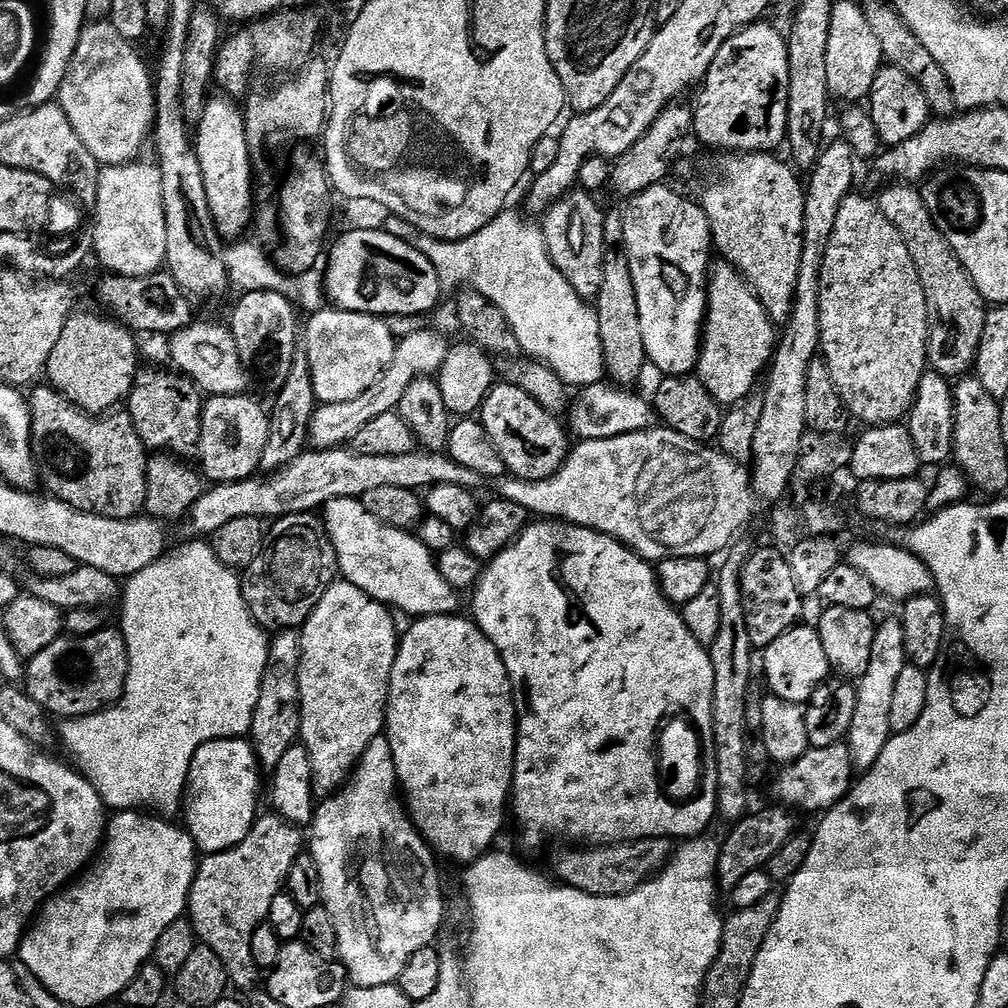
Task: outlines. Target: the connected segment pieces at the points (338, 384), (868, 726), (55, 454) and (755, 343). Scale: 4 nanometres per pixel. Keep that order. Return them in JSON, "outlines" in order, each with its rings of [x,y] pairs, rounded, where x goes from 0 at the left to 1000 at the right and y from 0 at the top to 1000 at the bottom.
{"outlines":[[[[332,304],[309,311],[304,319],[304,356],[309,363],[314,398],[330,401],[355,395],[385,366],[393,350],[394,334],[388,320],[364,310],[338,310]]],[[[892,614],[872,616],[867,633],[867,649],[863,649],[863,662],[857,671],[852,672],[849,688],[851,701],[847,704],[847,716],[839,731],[841,743],[845,748],[845,761],[850,767],[862,766],[871,756],[871,748],[879,744],[879,736],[886,729],[883,720],[883,704],[887,693],[887,685],[895,665],[902,659],[899,649],[899,629]]],[[[47,384],[30,393],[32,431],[37,441],[48,440],[48,456],[63,475],[59,491],[103,512],[129,514],[140,511],[147,489],[149,448],[131,414],[123,407],[88,411],[63,389]]],[[[718,256],[704,266],[702,312],[698,319],[692,372],[715,403],[747,392],[750,380],[763,368],[772,340],[772,325],[758,307],[741,276]]]]}

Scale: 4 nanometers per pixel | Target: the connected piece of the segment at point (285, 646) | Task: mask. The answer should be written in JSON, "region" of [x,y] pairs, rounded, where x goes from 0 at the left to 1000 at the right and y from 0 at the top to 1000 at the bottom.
{"region":[[[284,623],[273,628],[266,640],[266,656],[260,669],[260,685],[256,688],[256,700],[248,736],[258,753],[258,761],[269,764],[280,756],[280,748],[298,734],[298,654],[300,631],[293,623]]]}

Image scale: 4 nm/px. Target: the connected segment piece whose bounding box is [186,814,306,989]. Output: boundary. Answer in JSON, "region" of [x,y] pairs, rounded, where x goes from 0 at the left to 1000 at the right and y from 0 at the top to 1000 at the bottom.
{"region":[[[277,808],[270,810],[259,809],[253,819],[244,827],[242,834],[228,843],[220,843],[203,848],[197,854],[194,862],[193,875],[190,876],[190,883],[187,888],[186,908],[194,920],[197,932],[205,939],[210,940],[220,950],[226,960],[226,967],[229,975],[238,980],[249,981],[250,975],[254,972],[256,959],[250,936],[252,935],[252,923],[256,923],[258,917],[263,916],[268,907],[268,899],[272,891],[286,876],[286,868],[292,859],[294,852],[303,844],[304,829],[297,820]]]}

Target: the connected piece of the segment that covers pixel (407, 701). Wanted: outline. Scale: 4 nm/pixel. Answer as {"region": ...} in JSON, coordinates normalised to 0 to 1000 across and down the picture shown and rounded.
{"region":[[[459,610],[418,611],[408,616],[409,620],[397,632],[397,645],[393,649],[391,665],[385,682],[385,709],[383,711],[383,729],[387,744],[391,744],[393,773],[403,791],[403,802],[409,811],[409,816],[417,828],[438,850],[445,849],[453,853],[456,859],[469,857],[474,850],[489,840],[492,828],[500,817],[500,805],[506,802],[508,788],[508,765],[512,759],[512,724],[514,711],[512,695],[508,689],[508,675],[496,652],[496,646],[482,633],[482,629],[467,614],[459,615]]]}

